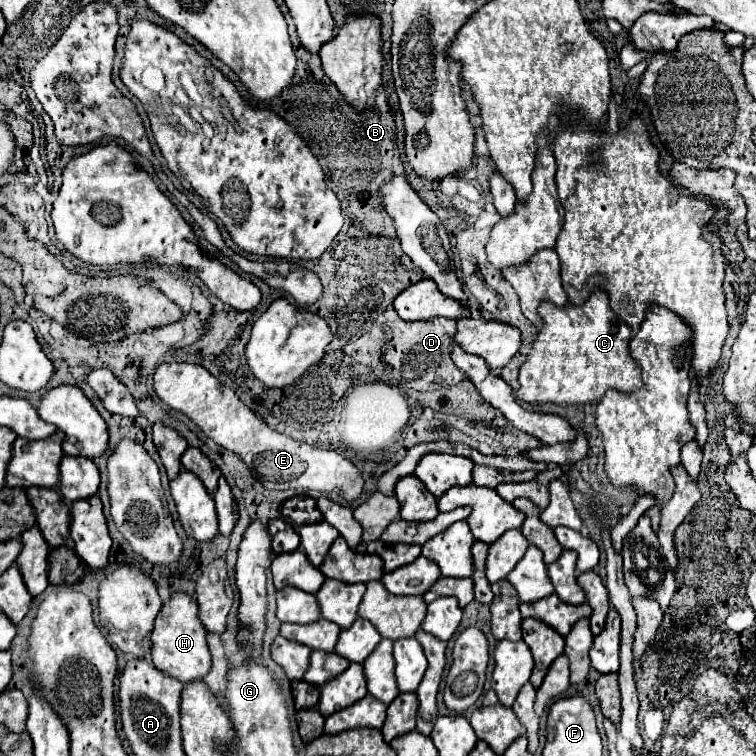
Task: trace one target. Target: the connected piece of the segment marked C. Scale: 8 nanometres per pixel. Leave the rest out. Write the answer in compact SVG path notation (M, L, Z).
M594 290L594 294L590 294L590 298L580 306L566 304L560 308L552 302L542 302L538 306L538 316L542 316L544 326L520 368L518 396L522 400L594 404L608 388L632 392L642 386L640 368L628 350L632 330L610 308L604 290Z

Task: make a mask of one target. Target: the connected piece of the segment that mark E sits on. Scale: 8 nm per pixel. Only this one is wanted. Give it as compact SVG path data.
M186 362L162 364L154 374L154 390L166 406L180 410L194 420L208 438L238 454L268 490L306 488L322 494L336 492L348 502L362 494L362 474L350 460L334 450L320 450L272 430L236 396L234 390L222 386L204 366Z

